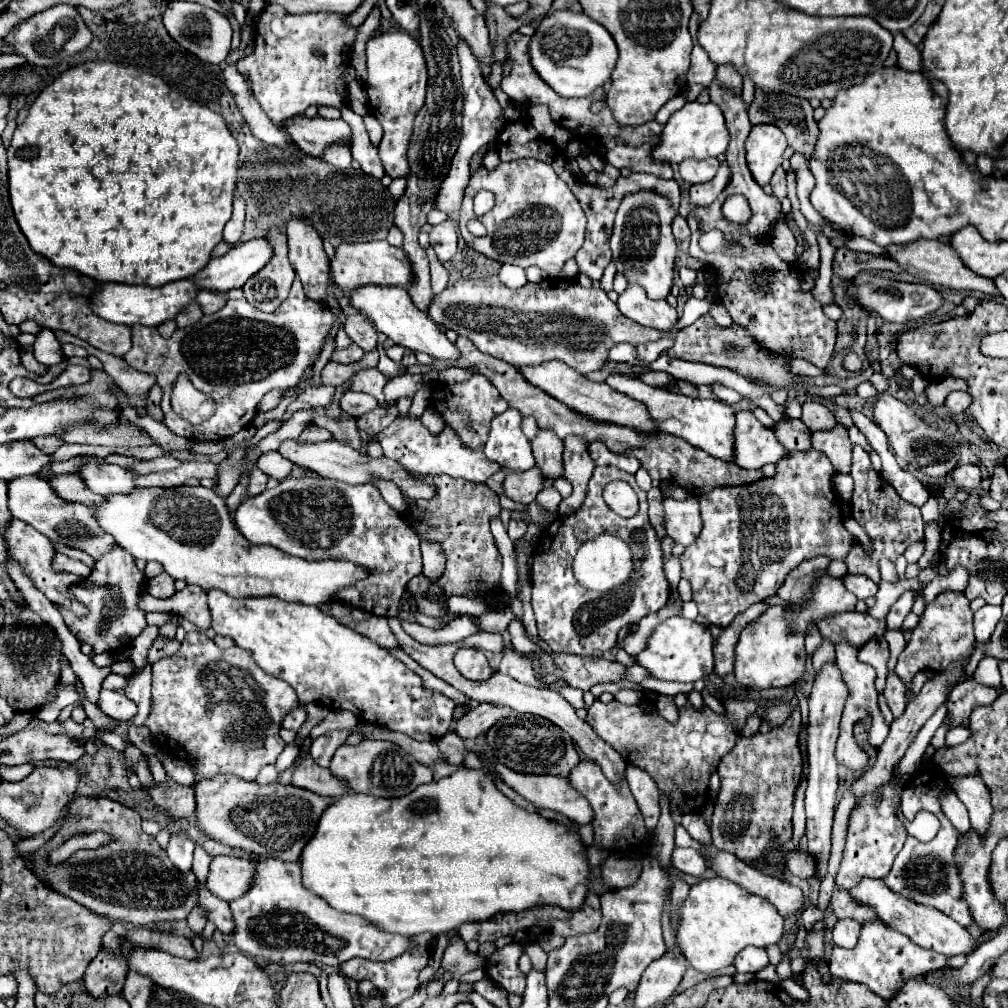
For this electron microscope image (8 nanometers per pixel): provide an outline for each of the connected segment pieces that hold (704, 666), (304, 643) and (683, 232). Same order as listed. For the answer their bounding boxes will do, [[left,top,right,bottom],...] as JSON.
[[636,616,714,682],[208,590,454,740],[672,216,691,240]]

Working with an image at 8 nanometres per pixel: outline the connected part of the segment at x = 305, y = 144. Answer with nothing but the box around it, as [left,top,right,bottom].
[282,114,352,156]

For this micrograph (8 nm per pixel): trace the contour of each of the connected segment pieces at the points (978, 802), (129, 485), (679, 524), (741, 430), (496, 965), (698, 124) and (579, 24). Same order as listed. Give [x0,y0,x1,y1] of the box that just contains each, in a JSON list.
[[954,774,994,836],[80,458,136,496],[666,496,702,546],[734,410,790,468],[484,944,526,996],[654,102,730,164],[528,10,618,98]]

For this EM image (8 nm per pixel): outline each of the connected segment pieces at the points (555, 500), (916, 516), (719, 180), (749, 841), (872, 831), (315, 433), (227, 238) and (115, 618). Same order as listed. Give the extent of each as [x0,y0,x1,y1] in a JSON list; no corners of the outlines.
[[536,486,562,514],[846,446,922,582],[690,162,730,206],[710,708,804,864],[836,780,908,888],[298,426,332,444],[224,194,244,246],[60,548,146,652]]

